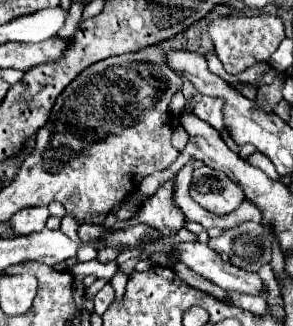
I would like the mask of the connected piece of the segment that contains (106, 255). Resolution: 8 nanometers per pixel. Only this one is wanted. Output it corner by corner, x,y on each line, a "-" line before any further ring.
107,246
107,248
99,248
97,250
97,260
99,262
111,262
111,260
115,260
119,254
121,254
123,250
121,248
115,248
115,246

